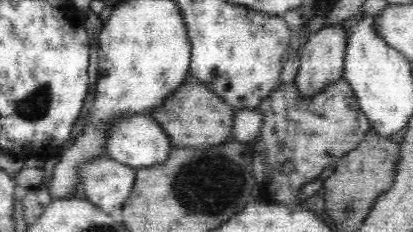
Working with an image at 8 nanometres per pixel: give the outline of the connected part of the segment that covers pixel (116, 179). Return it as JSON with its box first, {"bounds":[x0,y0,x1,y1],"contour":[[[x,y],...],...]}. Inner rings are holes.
{"bounds":[80,157,137,213],"contour":[[[109,157],[86,163],[80,169],[84,195],[101,210],[110,213],[110,209],[122,205],[128,199],[136,173],[137,168]]]}

